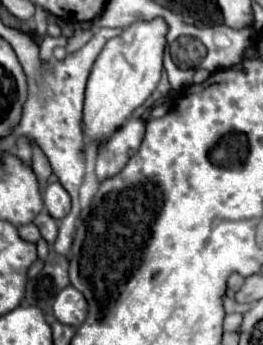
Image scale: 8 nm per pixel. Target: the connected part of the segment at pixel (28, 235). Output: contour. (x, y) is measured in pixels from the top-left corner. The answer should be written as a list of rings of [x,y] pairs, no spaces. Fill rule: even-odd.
[[[29,223],[29,225],[19,227],[19,237],[25,239],[25,241],[29,241],[29,243],[37,243],[41,239],[41,233],[37,231],[37,227],[33,223]]]

